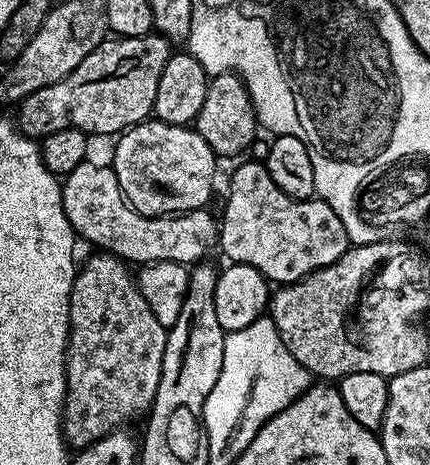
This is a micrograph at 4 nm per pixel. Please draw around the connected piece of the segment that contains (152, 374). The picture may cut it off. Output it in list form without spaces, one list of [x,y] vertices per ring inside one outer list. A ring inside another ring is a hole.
[[[94,253],[89,267],[73,279],[69,297],[69,345],[65,348],[65,409],[63,429],[70,447],[91,445],[112,430],[124,427],[132,418],[148,415],[155,392],[159,392],[159,376],[163,352],[167,344],[167,328],[155,320],[151,304],[143,300],[136,277],[122,259],[108,253]]]

